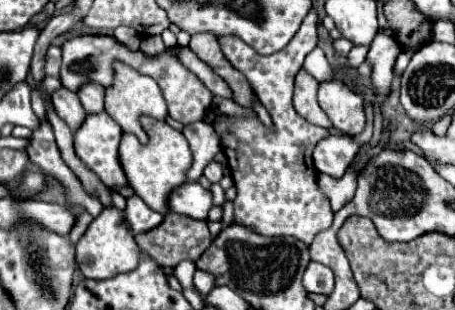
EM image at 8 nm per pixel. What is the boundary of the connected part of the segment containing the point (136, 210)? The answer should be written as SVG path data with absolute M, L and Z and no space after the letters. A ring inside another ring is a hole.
M136 195L126 199L124 215L126 215L126 221L128 221L132 233L150 231L150 229L158 227L164 219L160 213L148 209L148 205L144 205L144 201L140 201L140 197L136 197Z

